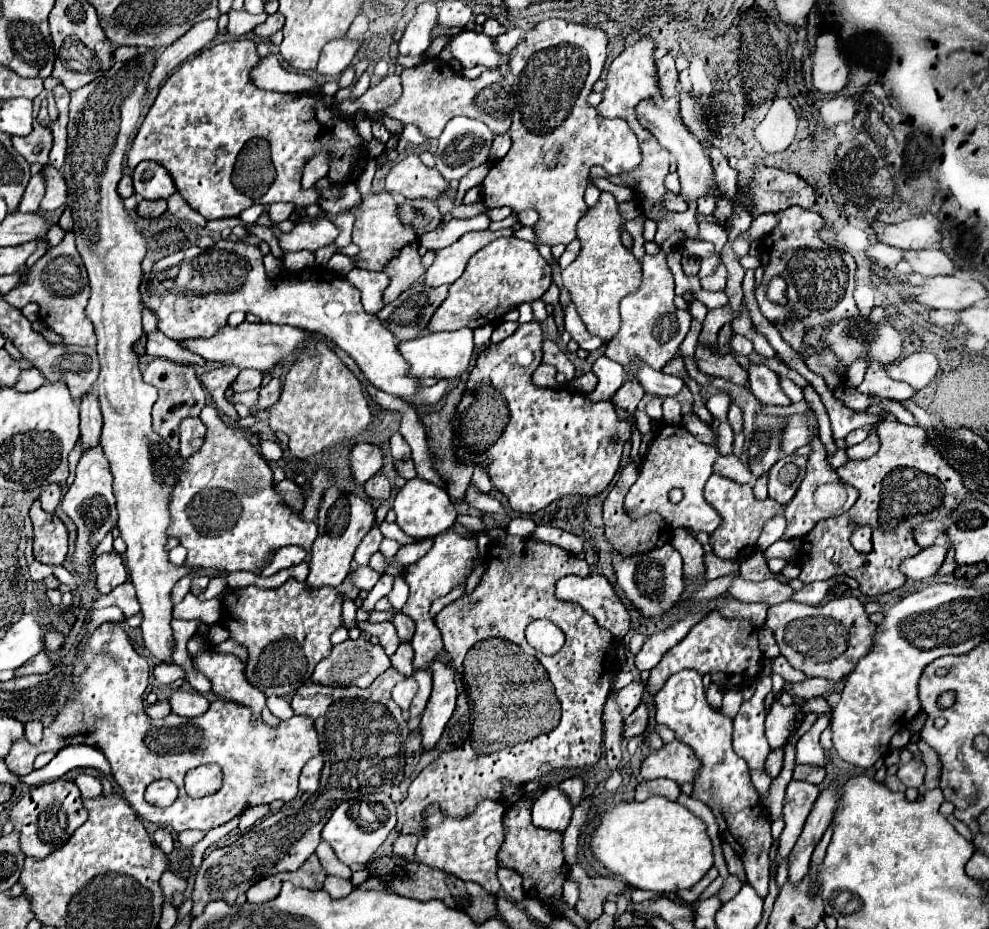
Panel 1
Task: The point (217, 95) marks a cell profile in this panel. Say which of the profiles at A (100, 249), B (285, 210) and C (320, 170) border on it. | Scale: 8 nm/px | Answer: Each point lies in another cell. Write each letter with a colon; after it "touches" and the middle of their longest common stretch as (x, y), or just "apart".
A: touches (126, 153)
B: touches (284, 201)
C: touches (307, 162)

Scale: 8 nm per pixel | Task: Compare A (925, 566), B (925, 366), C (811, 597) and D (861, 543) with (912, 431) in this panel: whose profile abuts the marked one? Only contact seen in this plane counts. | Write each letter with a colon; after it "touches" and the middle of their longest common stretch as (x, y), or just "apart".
A: touches (903, 560)
B: apart
C: touches (818, 580)
D: touches (870, 539)

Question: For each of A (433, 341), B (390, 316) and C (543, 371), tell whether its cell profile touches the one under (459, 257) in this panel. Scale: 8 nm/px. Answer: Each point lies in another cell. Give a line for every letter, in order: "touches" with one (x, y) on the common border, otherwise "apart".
A: apart
B: touches (434, 287)
C: apart

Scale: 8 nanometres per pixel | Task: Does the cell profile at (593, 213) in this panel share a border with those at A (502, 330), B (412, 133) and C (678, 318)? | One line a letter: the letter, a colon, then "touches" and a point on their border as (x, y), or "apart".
A: apart
B: apart
C: touches (619, 304)

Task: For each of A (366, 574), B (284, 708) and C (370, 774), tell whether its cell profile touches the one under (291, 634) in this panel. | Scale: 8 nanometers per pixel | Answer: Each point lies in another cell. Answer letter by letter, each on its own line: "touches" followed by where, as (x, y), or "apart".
A: touches (353, 583)
B: touches (276, 695)
C: touches (301, 685)

